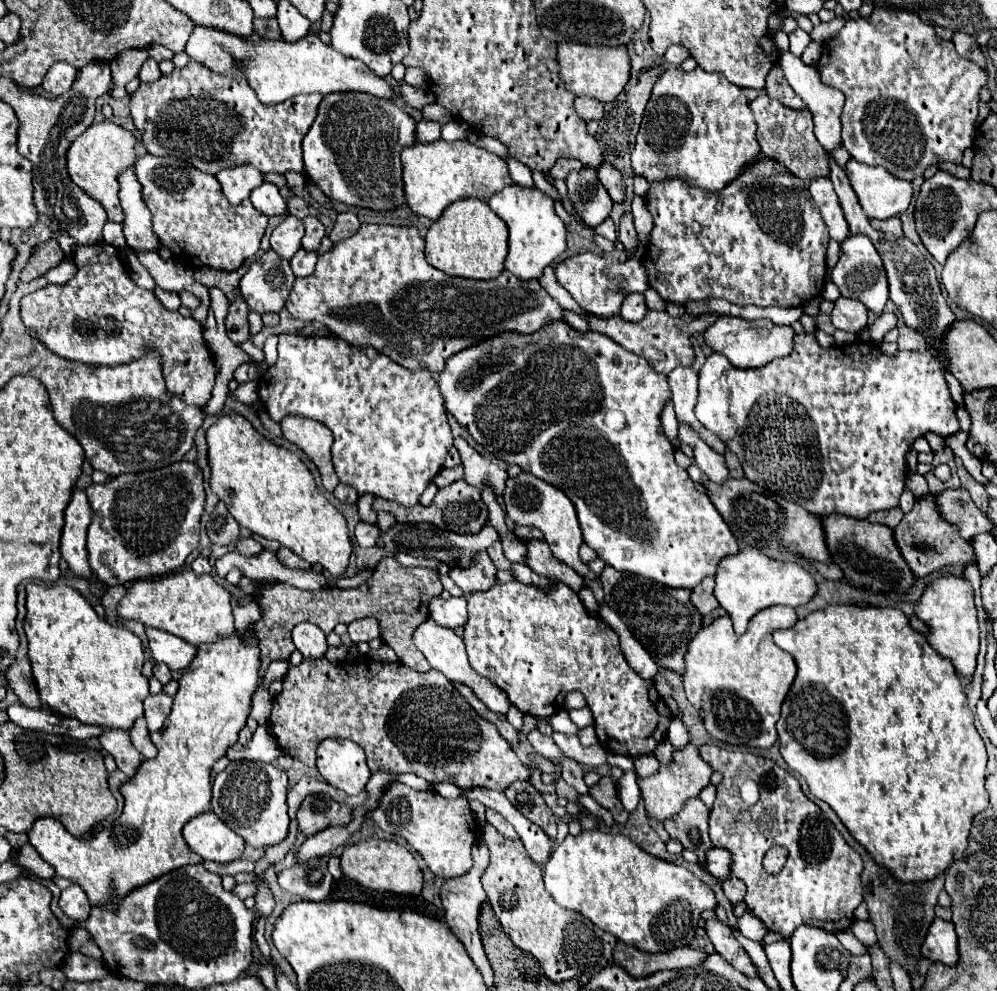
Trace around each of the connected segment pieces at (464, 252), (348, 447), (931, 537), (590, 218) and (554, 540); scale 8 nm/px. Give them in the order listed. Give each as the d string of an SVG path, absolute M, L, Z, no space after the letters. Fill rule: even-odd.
M464 198L456 200L430 226L426 234L426 260L448 276L494 280L504 270L504 254L508 248L508 228L490 210L486 202Z
M280 334L278 336L278 360L274 366L266 368L258 380L258 394L260 394L260 402L264 406L264 410L268 412L268 416L274 422L282 422L282 418L286 416L306 416L306 418L316 418L320 422L324 422L332 434L334 434L334 446L332 446L332 462L336 468L336 474L340 478L340 482L352 484L358 494L370 492L374 496L380 496L384 500L394 500L402 506L416 506L420 494L424 492L424 488L428 486L428 482L438 474L438 470L444 464L444 458L448 454L448 450L452 448L452 432L450 432L450 424L448 424L448 416L446 416L446 408L444 408L444 400L442 394L438 390L436 378L428 372L428 370L404 370L400 364L392 362L388 356L366 348L366 346L352 346L346 340L338 338L338 336L294 336L294 334Z
M930 492L916 498L914 508L908 514L904 514L902 522L894 528L894 534L896 534L896 544L904 554L904 560L908 562L908 566L916 576L928 576L936 570L942 570L944 566L960 566L960 564L968 566L976 562L972 542L964 540L958 528L940 516L936 496Z
M584 166L584 170L570 172L566 184L570 202L574 204L586 226L598 226L608 218L612 210L612 200L602 182L598 180L596 168Z
M522 472L516 478L510 478L506 482L506 492L504 492L504 506L506 506L506 516L516 522L516 524L528 524L528 526L536 526L544 532L544 540L548 542L550 550L554 552L554 556L568 564L570 568L574 568L578 574L582 574L586 580L598 580L598 574L594 574L588 564L584 564L578 556L578 548L584 542L582 540L582 530L580 530L580 522L578 522L578 514L576 508L572 504L572 500L558 490L556 486L528 474Z

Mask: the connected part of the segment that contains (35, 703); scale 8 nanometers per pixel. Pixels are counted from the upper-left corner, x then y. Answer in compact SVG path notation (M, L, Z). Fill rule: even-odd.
M28 658L24 660L16 660L12 666L8 666L2 676L8 680L10 688L16 692L16 696L20 698L20 702L28 708L42 708L42 702L38 698L38 690L32 678L32 668Z

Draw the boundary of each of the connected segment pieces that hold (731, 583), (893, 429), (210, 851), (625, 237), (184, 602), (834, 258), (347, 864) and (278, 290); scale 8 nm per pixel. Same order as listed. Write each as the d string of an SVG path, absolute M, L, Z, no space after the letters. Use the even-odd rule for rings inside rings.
M742 550L736 556L728 556L718 564L714 594L720 606L730 614L736 634L744 634L748 622L764 608L784 604L802 606L808 604L818 592L816 580L796 562L778 562L762 554L760 550Z
M796 334L794 336L794 348L786 358L774 360L762 368L754 368L754 370L742 370L732 366L722 354L710 354L700 370L700 394L698 394L698 402L694 408L694 414L698 418L698 422L714 432L740 460L744 474L750 482L756 482L776 494L780 494L782 498L788 498L790 502L796 502L800 506L804 506L808 512L816 514L816 516L828 516L828 514L844 514L844 516L852 516L852 518L866 518L870 512L878 512L878 510L890 510L898 506L898 498L904 490L904 482L906 482L906 452L912 448L916 438L926 436L928 432L934 432L942 438L954 436L960 432L960 424L956 418L956 402L950 396L948 384L944 380L944 372L938 366L938 362L934 360L934 356L930 352L912 352L912 350L898 350L896 354L888 356L884 354L876 344L872 342L852 342L852 344L844 344L844 346L830 346L830 348L822 348L818 344L818 340L814 338L814 334Z
M210 810L188 820L182 828L182 836L204 860L226 864L238 860L244 852L244 840Z
M624 214L620 220L620 230L618 230L618 238L624 244L624 248L628 252L634 252L638 246L638 238L636 238L636 230L634 230L634 222L630 214Z
M190 568L168 576L136 580L128 594L118 602L118 616L140 620L144 626L166 630L182 640L198 646L202 642L214 642L224 634L232 634L232 596L210 574L194 574Z
M830 240L828 252L826 252L826 266L828 266L828 276L826 276L826 280L830 280L830 270L832 270L832 266L838 262L838 256L840 256L840 244L838 244L836 240Z
M362 840L358 844L350 844L340 854L340 866L344 876L352 878L360 886L382 890L382 892L394 892L394 894L412 894L418 896L422 890L422 872L414 860L414 856L400 844L390 840Z
M266 250L260 260L252 262L240 278L240 294L248 308L258 314L280 312L292 290L294 274L288 260L278 258L274 250Z

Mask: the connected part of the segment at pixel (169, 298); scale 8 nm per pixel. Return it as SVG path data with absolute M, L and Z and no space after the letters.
M154 288L154 294L156 294L156 298L162 302L162 306L164 308L168 308L168 310L178 310L180 308L180 298L176 296L176 294L172 294L172 292L166 292L166 290L162 290L162 288Z

